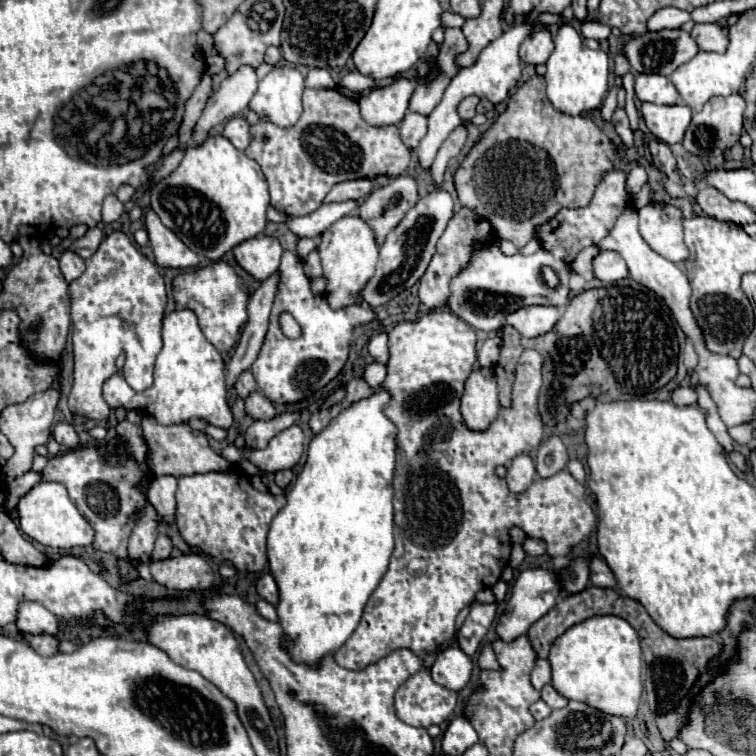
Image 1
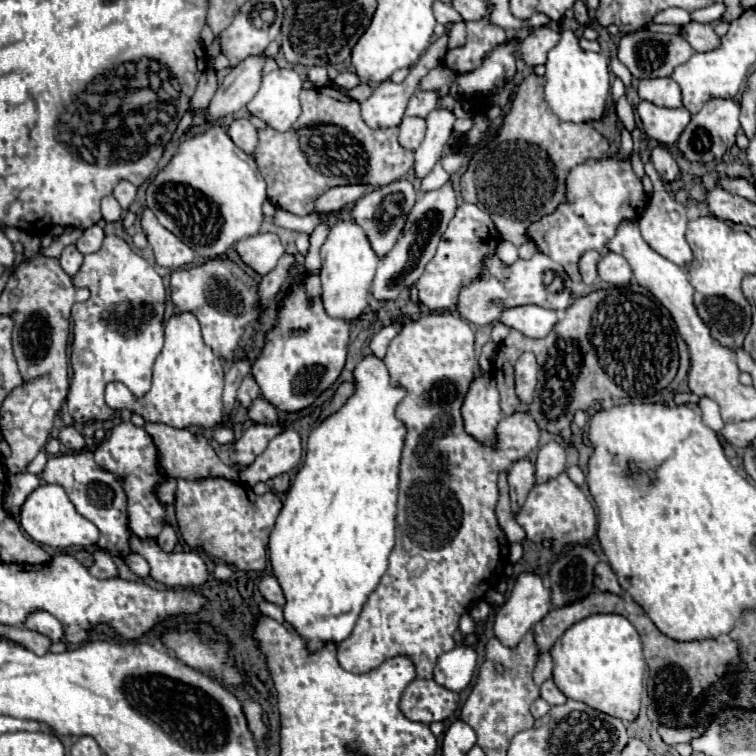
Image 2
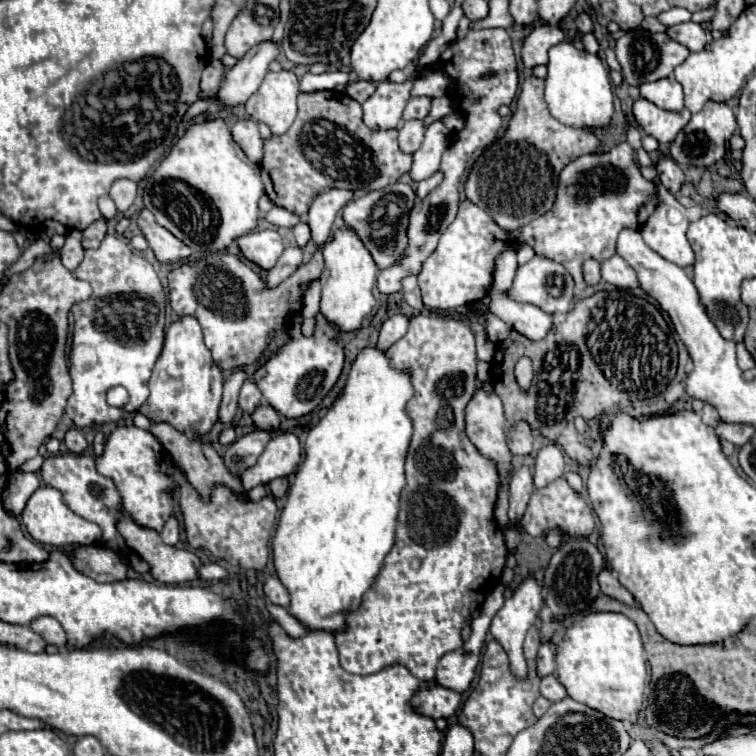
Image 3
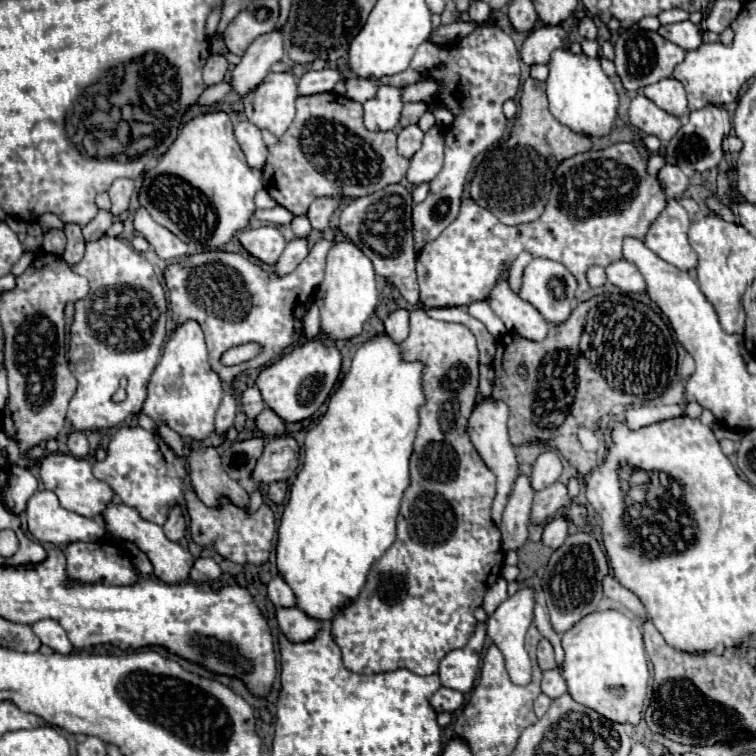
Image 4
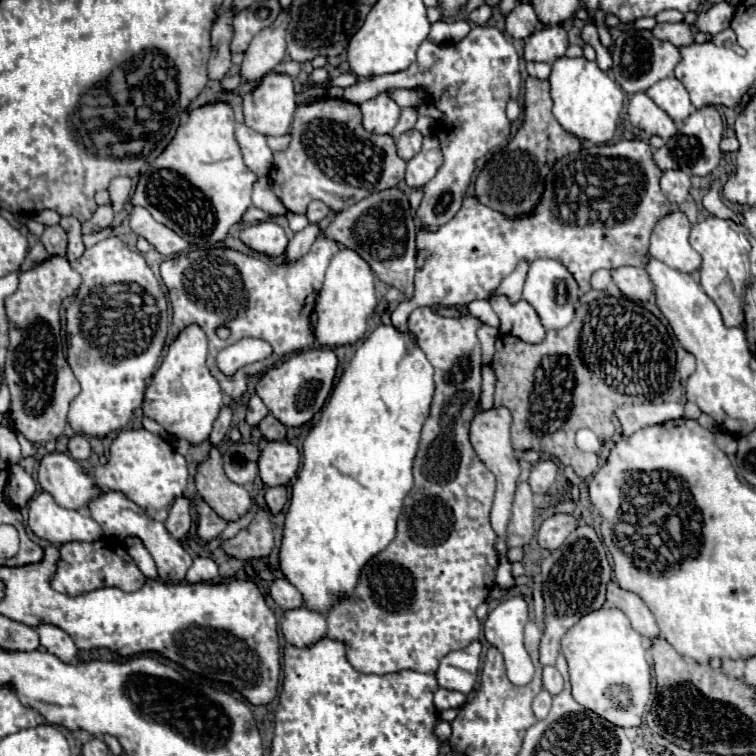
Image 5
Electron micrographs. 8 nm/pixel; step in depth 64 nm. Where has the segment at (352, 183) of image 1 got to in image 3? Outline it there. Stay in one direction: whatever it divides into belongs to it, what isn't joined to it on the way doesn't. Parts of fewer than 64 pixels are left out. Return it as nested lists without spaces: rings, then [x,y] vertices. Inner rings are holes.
[[[328,190],[320,194],[308,212],[308,226],[312,230],[312,242],[316,248],[324,246],[330,238],[330,226],[334,224],[336,214],[354,198],[354,190]]]

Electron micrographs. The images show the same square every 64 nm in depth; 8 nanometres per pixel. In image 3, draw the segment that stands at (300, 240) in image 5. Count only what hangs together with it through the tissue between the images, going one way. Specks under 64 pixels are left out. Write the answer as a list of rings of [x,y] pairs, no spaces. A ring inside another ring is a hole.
[[[298,246],[294,248],[286,248],[282,252],[282,256],[278,258],[276,266],[272,270],[268,270],[268,276],[266,276],[266,286],[268,288],[276,288],[278,284],[282,284],[302,262],[302,250]]]

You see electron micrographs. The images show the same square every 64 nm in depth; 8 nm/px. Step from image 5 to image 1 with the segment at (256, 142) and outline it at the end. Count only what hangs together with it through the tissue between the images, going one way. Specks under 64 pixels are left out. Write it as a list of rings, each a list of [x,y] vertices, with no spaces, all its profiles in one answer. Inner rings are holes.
[[[236,116],[236,118],[232,118],[232,120],[228,120],[224,124],[222,136],[228,138],[234,144],[234,148],[244,150],[248,146],[248,142],[250,142],[250,124],[244,118]]]

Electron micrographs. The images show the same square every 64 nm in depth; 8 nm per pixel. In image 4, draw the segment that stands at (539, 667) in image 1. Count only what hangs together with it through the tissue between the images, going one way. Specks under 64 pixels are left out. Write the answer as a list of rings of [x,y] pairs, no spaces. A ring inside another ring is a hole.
[[[542,638],[540,644],[538,644],[538,666],[540,666],[542,672],[558,668],[558,666],[556,666],[556,660],[554,660],[554,650],[552,650],[550,642],[544,640],[544,638]]]

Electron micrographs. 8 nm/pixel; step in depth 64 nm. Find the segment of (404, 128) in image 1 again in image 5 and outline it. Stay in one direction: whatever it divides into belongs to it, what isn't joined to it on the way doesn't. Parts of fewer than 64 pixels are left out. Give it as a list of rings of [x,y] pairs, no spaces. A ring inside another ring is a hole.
[[[408,130],[404,132],[398,140],[396,140],[396,146],[398,146],[398,156],[404,158],[404,160],[410,160],[422,146],[422,134],[418,130]]]

